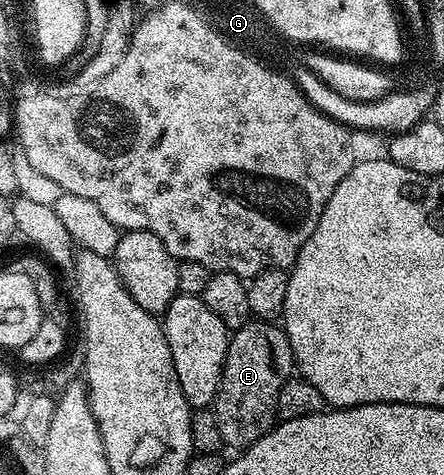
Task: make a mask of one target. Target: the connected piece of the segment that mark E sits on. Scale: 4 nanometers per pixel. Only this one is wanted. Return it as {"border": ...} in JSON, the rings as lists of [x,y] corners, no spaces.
{"border":[[[248,322],[229,337],[218,396],[212,405],[220,434],[227,445],[235,444],[235,449],[241,450],[274,427],[280,386],[291,379],[295,368],[292,346],[277,323]]]}

